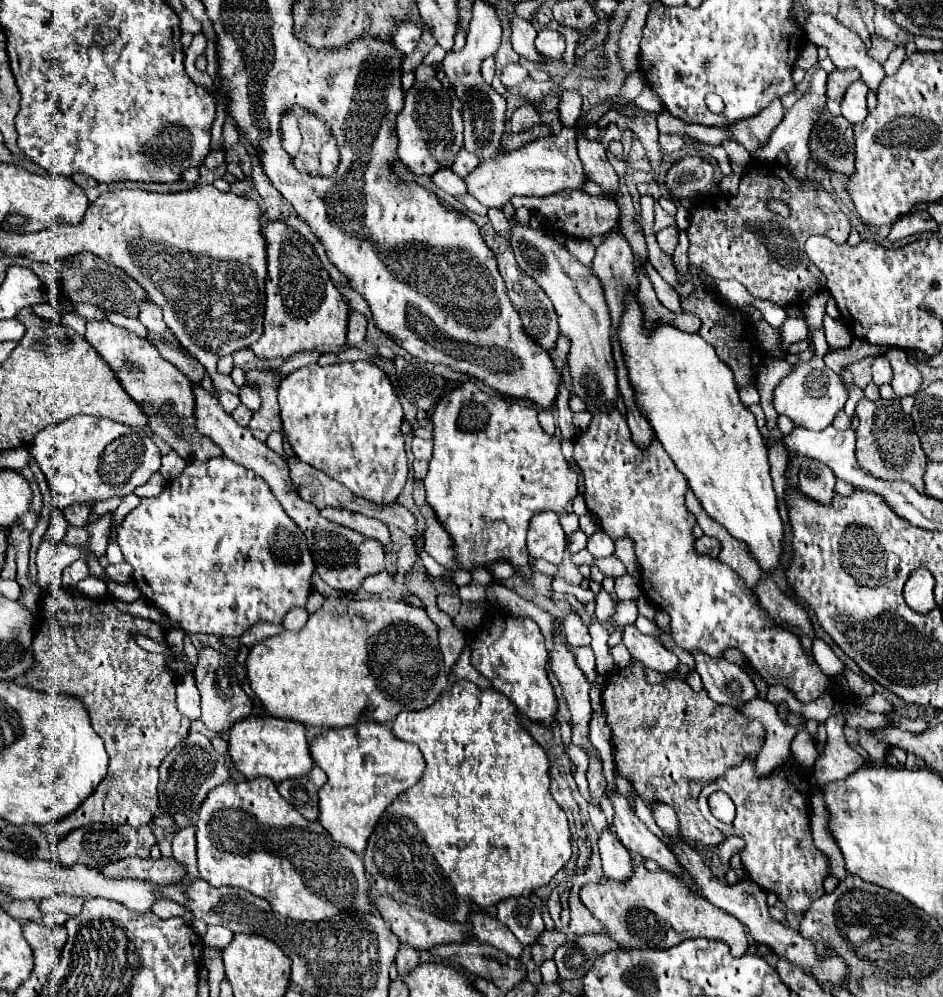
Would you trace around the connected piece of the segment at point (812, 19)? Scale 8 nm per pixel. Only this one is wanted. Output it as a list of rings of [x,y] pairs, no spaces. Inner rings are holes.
[[[811,13],[806,20],[804,31],[806,38],[812,44],[828,48],[828,56],[834,62],[836,68],[856,68],[856,70],[860,70],[860,78],[868,86],[868,90],[878,92],[878,86],[886,76],[884,68],[882,68],[882,64],[878,64],[874,58],[868,56],[868,52],[864,48],[864,42],[860,40],[860,36],[856,32],[842,26],[838,20],[834,20],[830,14],[825,13]]]

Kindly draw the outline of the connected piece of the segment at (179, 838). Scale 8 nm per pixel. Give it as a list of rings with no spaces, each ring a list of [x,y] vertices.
[[[194,826],[178,830],[174,834],[172,840],[172,848],[174,848],[174,858],[178,862],[182,862],[186,866],[186,878],[182,880],[184,884],[192,882],[198,878],[198,870],[196,870],[196,838],[194,838]]]

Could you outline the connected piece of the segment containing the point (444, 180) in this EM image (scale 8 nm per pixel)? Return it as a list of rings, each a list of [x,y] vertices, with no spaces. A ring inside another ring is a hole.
[[[450,168],[438,170],[432,178],[434,178],[434,182],[436,182],[442,190],[446,190],[446,192],[452,194],[452,196],[462,196],[462,194],[468,192],[468,186],[466,186],[464,178],[460,178],[458,174],[454,174]]]

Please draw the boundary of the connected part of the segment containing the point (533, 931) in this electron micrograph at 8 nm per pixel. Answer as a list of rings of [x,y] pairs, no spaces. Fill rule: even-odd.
[[[528,896],[506,898],[504,902],[498,902],[496,908],[496,918],[504,922],[522,944],[536,942],[536,938],[544,932],[544,920],[540,916],[540,910]]]

